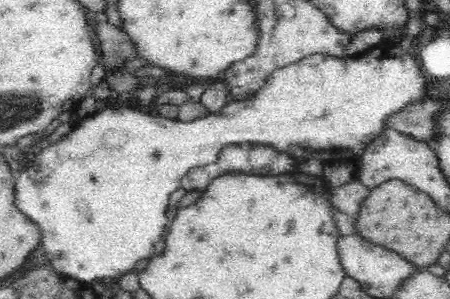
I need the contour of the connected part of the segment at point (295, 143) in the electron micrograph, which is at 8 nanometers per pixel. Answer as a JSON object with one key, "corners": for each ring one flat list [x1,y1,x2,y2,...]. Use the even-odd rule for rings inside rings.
{"corners":[[384,40,372,50,368,50,355,57,345,56,344,58,336,58,326,53,311,54,294,64,284,66,270,73,266,82,258,89,249,99,232,101,223,106,219,113,210,113,208,116,197,118,190,122,182,122,176,119,169,119,159,114,144,113,132,108,106,108,98,114,94,114,92,118,83,117,84,120,80,124,76,124,76,128,64,135,48,148,44,148,34,160,32,164,24,172,20,171,16,175,16,206,20,212,24,212,32,222,38,224,38,228,42,230,42,248,46,250,52,266,56,272,66,274,66,276,80,282,96,282,96,280,118,280,122,274,130,272,138,260,148,258,154,244,162,238,164,228,168,224,166,212,168,212,168,198,174,190,180,188,180,180,189,173,190,169,197,166,210,165,216,162,220,152,225,146,230,144,256,143,270,145,278,151,288,152,294,158,314,158,314,150,318,159,324,163,338,162,341,160,349,160,364,152,366,146,375,136,378,136,385,129,386,117,391,114,399,113,404,107,423,101,425,92,424,77,420,74,420,67,414,61,414,58,406,50,402,49,400,43,389,42]]}

